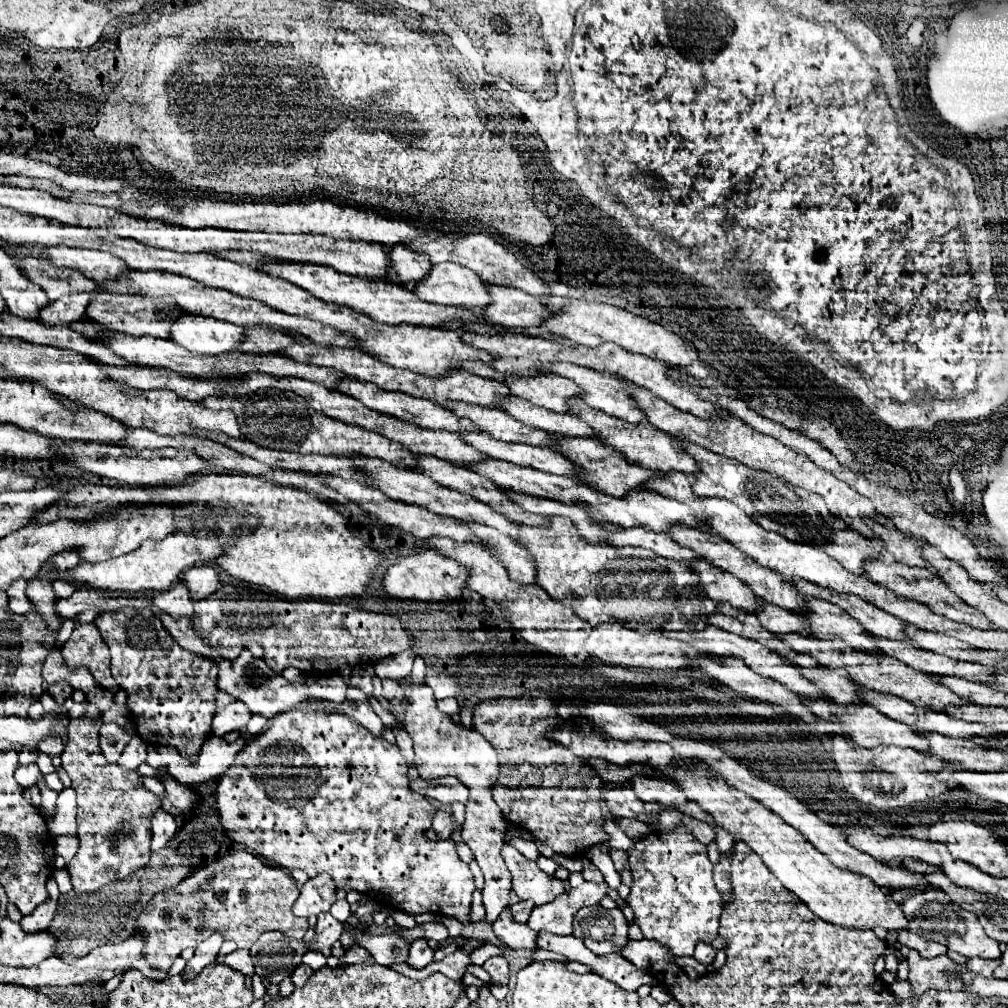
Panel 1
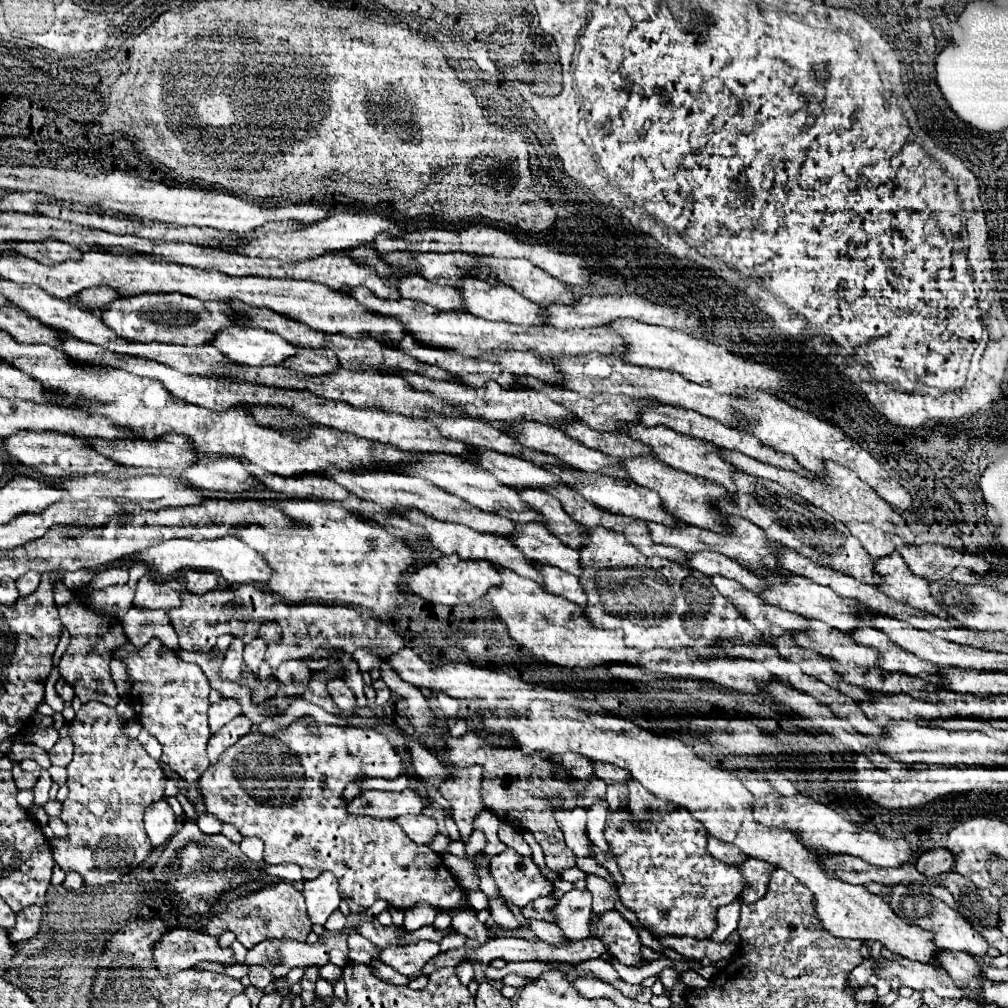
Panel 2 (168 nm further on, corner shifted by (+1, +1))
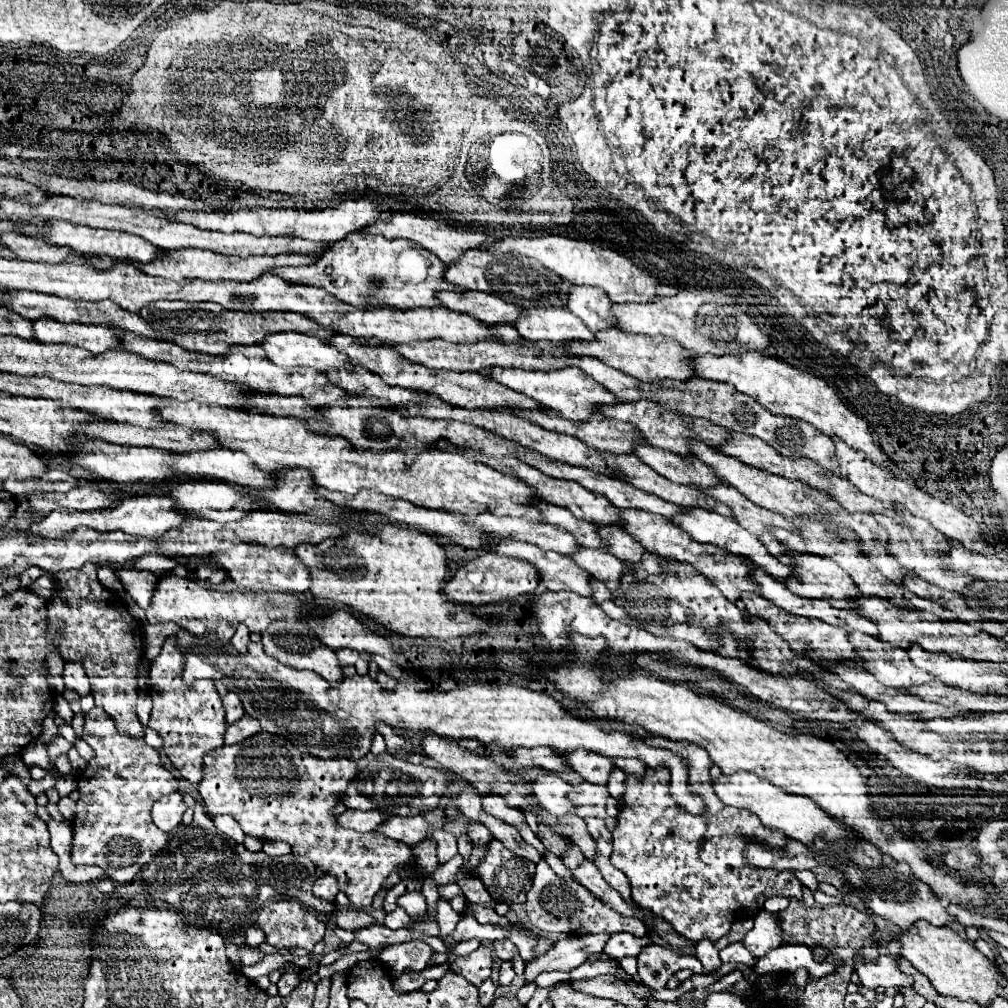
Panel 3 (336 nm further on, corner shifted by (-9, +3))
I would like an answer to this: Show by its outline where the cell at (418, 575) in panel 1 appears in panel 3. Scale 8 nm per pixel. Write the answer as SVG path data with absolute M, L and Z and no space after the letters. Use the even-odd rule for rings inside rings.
M481 555L467 565L459 567L457 575L447 583L449 587L449 599L461 605L489 605L489 603L501 603L517 595L529 595L537 589L541 581L541 575L537 575L537 569L531 563L525 563L523 559L509 559L505 555Z

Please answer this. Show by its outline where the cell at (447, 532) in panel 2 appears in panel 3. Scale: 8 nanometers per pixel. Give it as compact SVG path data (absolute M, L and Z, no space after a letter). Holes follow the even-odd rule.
M515 539L491 541L483 547L497 555L509 555L533 563L533 567L537 567L537 571L541 573L541 583L549 591L573 591L585 597L591 595L591 575L577 567L577 563L573 563L573 559L567 555L543 551L531 543L521 543Z

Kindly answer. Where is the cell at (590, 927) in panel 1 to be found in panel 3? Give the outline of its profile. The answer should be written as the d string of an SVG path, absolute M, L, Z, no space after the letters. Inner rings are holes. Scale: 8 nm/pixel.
M649 945L639 955L639 977L649 989L663 989L669 977L681 969L701 973L703 965L693 955L677 955L673 949L661 945Z

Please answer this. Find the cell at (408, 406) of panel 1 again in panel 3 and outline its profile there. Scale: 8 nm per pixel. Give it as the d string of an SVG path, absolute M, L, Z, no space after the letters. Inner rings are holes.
M531 451L529 455L523 455L519 457L521 461L533 465L535 469L543 471L545 475L551 475L551 477L561 477L561 479L569 479L569 481L577 481L579 485L583 485L585 489L593 491L593 493L599 493L599 495L605 495L615 507L621 507L621 509L643 509L643 511L649 511L649 513L655 513L655 515L661 515L665 519L673 519L673 515L677 515L677 511L681 511L681 507L673 505L673 503L667 503L663 499L659 499L657 495L651 495L647 491L641 491L637 487L633 487L631 483L625 483L621 479L615 479L615 477L607 477L607 475L601 475L601 473L595 473L595 471L589 471L589 469L583 469L583 467L573 467L573 465L567 465L567 463L555 463L547 457L541 457L537 451Z

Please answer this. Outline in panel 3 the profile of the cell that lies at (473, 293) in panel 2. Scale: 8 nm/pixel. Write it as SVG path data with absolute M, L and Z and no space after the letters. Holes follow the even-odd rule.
M529 307L517 319L517 331L529 341L593 341L595 335L565 307Z

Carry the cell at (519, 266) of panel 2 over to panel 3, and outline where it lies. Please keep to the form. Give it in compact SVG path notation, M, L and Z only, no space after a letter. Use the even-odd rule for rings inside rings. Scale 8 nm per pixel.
M571 285L571 293L567 297L567 309L583 319L583 323L593 331L605 331L617 325L617 319L611 311L613 301L605 295L605 291L597 287L579 287Z

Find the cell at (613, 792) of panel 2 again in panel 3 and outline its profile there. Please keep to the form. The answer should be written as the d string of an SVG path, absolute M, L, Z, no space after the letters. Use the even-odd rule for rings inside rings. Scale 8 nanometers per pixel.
M613 769L611 771L611 777L607 781L607 789L609 789L611 797L615 797L615 799L623 797L623 791L625 791L625 773L621 769Z

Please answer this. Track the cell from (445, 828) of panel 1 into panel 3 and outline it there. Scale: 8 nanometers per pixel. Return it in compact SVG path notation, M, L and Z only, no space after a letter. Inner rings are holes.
M391 815L389 819L385 819L385 823L381 823L381 827L377 827L375 833L385 835L395 841L403 841L407 845L415 845L427 837L429 825L423 815L417 815L417 817L393 817Z

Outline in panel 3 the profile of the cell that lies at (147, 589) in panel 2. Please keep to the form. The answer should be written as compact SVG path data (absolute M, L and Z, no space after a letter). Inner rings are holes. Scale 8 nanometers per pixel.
M133 567L115 569L115 575L123 583L125 591L133 597L133 601L141 609L147 609L155 591L155 575L149 571L137 571Z

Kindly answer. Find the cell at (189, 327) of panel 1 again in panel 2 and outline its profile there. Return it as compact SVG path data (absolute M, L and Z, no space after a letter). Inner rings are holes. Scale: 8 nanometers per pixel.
M231 325L213 335L207 343L219 349L225 357L247 365L281 365L297 349L279 335L265 329L247 329Z

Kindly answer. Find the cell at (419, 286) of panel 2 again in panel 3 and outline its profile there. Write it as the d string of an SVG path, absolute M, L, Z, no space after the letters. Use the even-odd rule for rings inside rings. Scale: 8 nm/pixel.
M441 291L437 293L439 301L453 311L469 313L475 319L481 319L483 323L517 323L519 313L523 311L515 303L507 303L499 297L481 293L481 291L465 291L465 293L449 293Z

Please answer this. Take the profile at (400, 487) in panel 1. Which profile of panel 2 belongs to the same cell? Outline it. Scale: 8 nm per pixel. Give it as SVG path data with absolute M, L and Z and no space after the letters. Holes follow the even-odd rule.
M515 523L523 533L519 537L507 537L519 545L519 551L531 561L539 561L545 565L555 565L571 575L581 575L579 567L579 551L563 545L557 537L553 537L541 523Z

